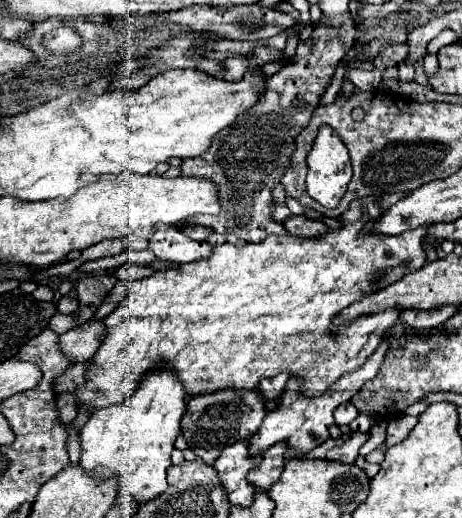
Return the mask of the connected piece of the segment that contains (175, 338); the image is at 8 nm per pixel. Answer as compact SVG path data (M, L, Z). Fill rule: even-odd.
M402 194L366 196L353 200L346 212L338 218L338 228L328 228L318 238L298 238L294 234L268 236L258 244L222 244L214 246L210 258L194 260L180 266L170 266L148 278L140 278L128 284L126 298L106 316L106 338L94 354L94 368L86 378L86 384L78 386L76 398L82 406L104 408L126 402L134 392L140 376L162 360L170 360L178 370L178 376L186 388L186 394L214 392L228 386L256 388L260 378L276 376L278 372L290 372L304 378L302 392L306 396L318 396L330 388L342 374L358 370L368 356L378 348L386 330L398 320L400 310L388 308L378 314L362 314L348 324L334 328L334 316L356 300L374 294L378 280L392 268L406 268L408 272L420 270L428 260L422 248L422 238L428 228L416 228L398 236L382 236L376 232L364 232L364 226L382 216Z

